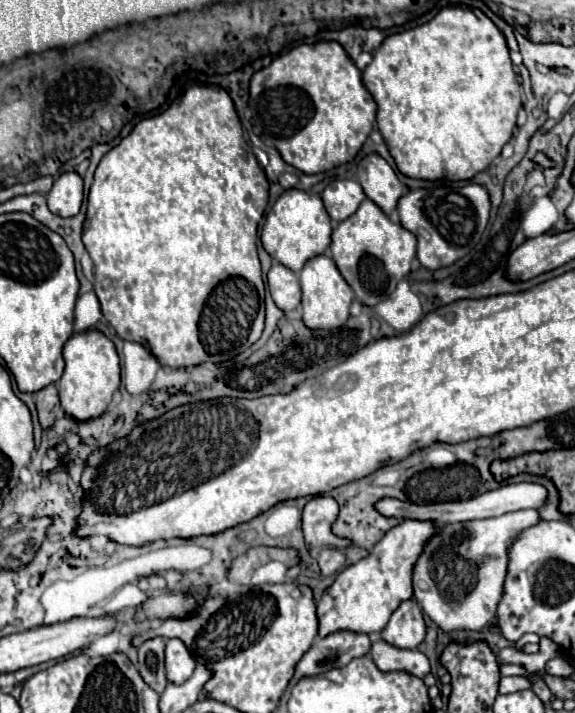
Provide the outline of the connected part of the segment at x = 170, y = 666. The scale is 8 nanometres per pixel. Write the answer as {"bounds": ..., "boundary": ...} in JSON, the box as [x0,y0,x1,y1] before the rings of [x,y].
{"bounds":[166,640,196,684],"boundary":[[[168,640],[166,642],[166,678],[172,684],[182,684],[186,682],[196,668],[194,658],[186,650],[182,640]]]}

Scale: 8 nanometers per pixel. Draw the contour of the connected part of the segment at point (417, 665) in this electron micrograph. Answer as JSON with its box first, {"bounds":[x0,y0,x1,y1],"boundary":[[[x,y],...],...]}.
{"bounds":[372,640,430,678],"boundary":[[[378,640],[372,644],[372,660],[382,672],[408,672],[416,678],[424,678],[430,672],[428,658],[418,650],[402,650]]]}

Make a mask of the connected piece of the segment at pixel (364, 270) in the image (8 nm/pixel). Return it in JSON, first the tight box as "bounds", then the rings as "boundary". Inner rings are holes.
{"bounds":[330,198,416,306],"boundary":[[[366,198],[356,214],[334,228],[330,252],[340,274],[354,290],[356,300],[364,306],[376,306],[410,274],[410,264],[416,258],[416,236],[400,224],[394,224],[372,200]]]}

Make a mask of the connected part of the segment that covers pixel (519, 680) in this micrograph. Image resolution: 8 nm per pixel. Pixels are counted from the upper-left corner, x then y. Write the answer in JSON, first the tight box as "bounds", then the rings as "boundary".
{"bounds":[500,676,532,694],"boundary":[[[510,676],[510,678],[500,680],[500,694],[514,694],[514,692],[528,690],[528,688],[532,688],[532,684],[524,676]]]}

